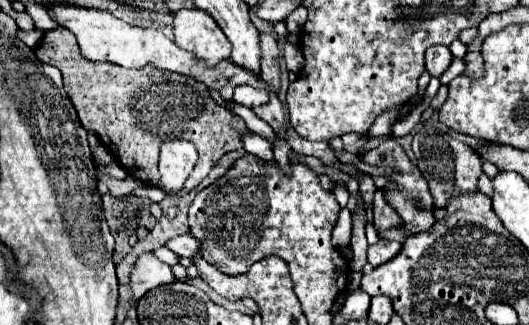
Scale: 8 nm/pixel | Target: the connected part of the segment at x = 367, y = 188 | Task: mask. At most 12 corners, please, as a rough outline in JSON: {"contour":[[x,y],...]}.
{"contour":[[368,175],[360,181],[360,193],[368,205],[376,191]]}

